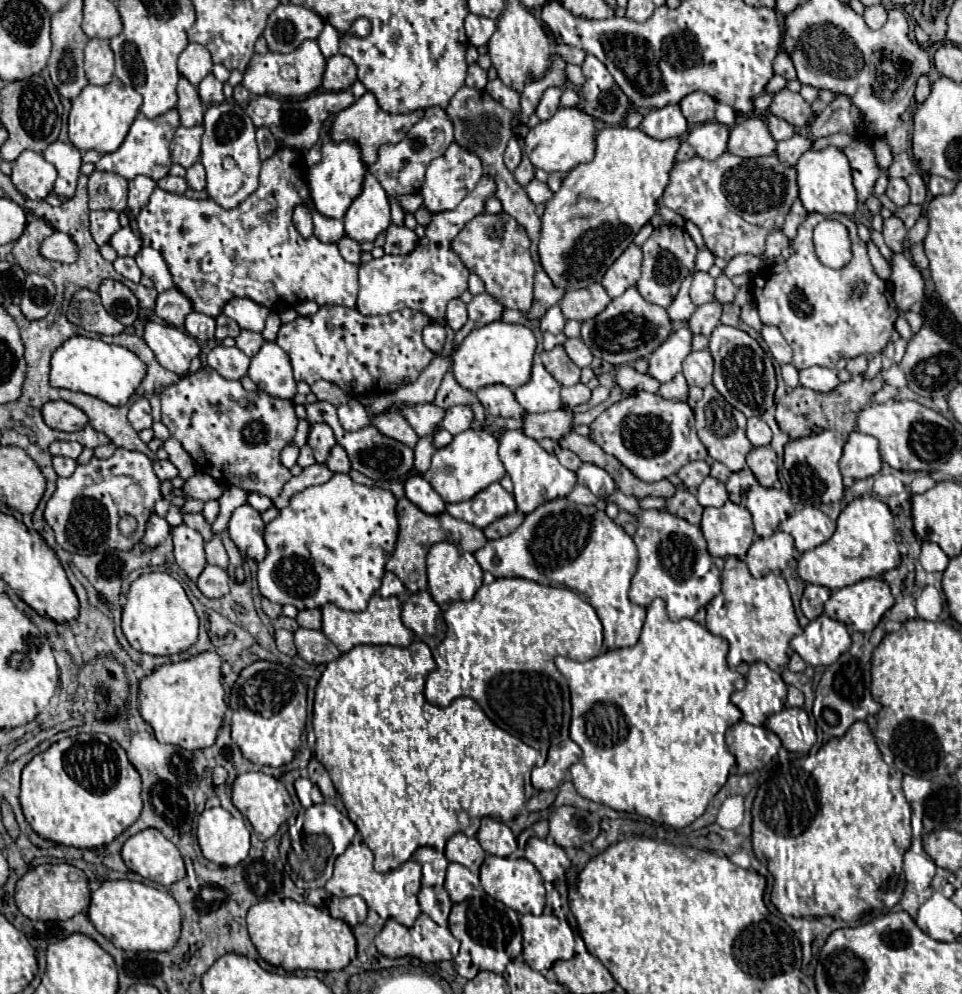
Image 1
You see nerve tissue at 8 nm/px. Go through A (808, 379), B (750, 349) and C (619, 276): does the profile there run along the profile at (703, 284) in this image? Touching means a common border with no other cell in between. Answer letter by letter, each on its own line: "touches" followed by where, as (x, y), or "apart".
A: apart
B: apart
C: apart

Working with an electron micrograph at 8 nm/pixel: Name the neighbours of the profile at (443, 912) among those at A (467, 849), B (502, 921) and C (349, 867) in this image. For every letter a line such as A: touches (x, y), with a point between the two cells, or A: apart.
A: apart
B: touches (449, 914)
C: touches (417, 898)

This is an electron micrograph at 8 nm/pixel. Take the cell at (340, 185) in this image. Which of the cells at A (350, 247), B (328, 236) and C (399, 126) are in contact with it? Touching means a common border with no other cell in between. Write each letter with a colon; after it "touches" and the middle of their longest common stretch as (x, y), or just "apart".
A: apart
B: touches (320, 211)
C: touches (353, 141)

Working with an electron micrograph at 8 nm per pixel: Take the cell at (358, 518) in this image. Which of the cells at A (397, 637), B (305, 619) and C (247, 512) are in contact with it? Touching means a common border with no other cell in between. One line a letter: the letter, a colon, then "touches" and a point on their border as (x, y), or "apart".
A: touches (349, 610)
B: touches (309, 608)
C: touches (265, 543)

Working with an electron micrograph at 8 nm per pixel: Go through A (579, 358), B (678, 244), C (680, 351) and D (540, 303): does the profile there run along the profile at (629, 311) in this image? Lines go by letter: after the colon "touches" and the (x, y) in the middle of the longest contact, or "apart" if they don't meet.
A: touches (587, 347)
B: touches (649, 300)
C: touches (661, 342)
D: apart

